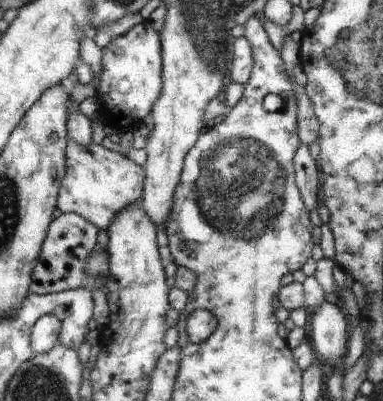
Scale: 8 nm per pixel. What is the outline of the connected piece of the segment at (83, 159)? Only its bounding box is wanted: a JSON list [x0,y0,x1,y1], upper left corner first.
[56,138,144,233]

